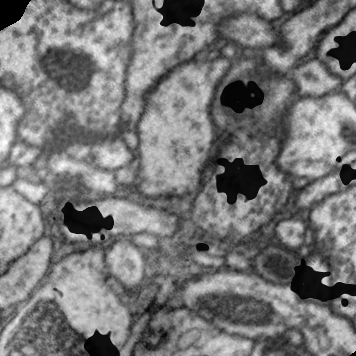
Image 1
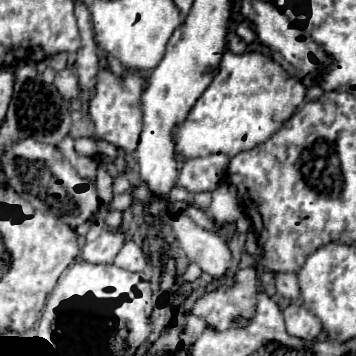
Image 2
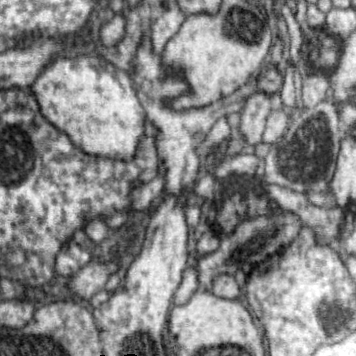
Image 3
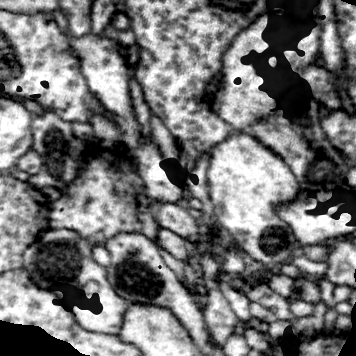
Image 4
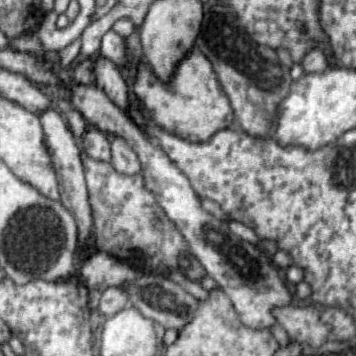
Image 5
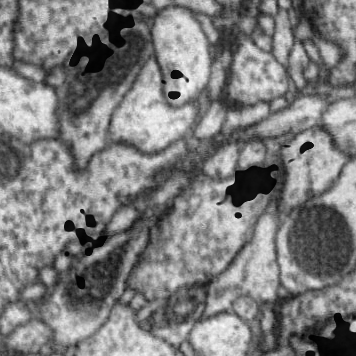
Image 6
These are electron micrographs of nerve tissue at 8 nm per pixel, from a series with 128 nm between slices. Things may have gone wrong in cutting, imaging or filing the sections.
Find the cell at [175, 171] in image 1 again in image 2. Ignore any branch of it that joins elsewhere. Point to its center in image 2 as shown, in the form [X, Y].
[251, 97]

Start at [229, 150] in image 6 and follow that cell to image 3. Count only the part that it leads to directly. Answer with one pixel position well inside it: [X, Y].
[253, 120]

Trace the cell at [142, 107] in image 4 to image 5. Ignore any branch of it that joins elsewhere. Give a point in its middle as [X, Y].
[241, 231]

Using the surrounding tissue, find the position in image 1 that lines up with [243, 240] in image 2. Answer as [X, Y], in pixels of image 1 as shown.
[55, 167]

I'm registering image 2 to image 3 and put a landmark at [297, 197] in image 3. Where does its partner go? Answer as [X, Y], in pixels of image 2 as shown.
[40, 157]

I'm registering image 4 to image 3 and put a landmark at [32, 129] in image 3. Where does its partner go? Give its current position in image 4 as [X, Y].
[242, 20]

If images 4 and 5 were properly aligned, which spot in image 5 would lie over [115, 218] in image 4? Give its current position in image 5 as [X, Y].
[93, 201]

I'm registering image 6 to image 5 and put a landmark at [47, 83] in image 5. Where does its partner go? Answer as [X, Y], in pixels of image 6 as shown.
[308, 83]

